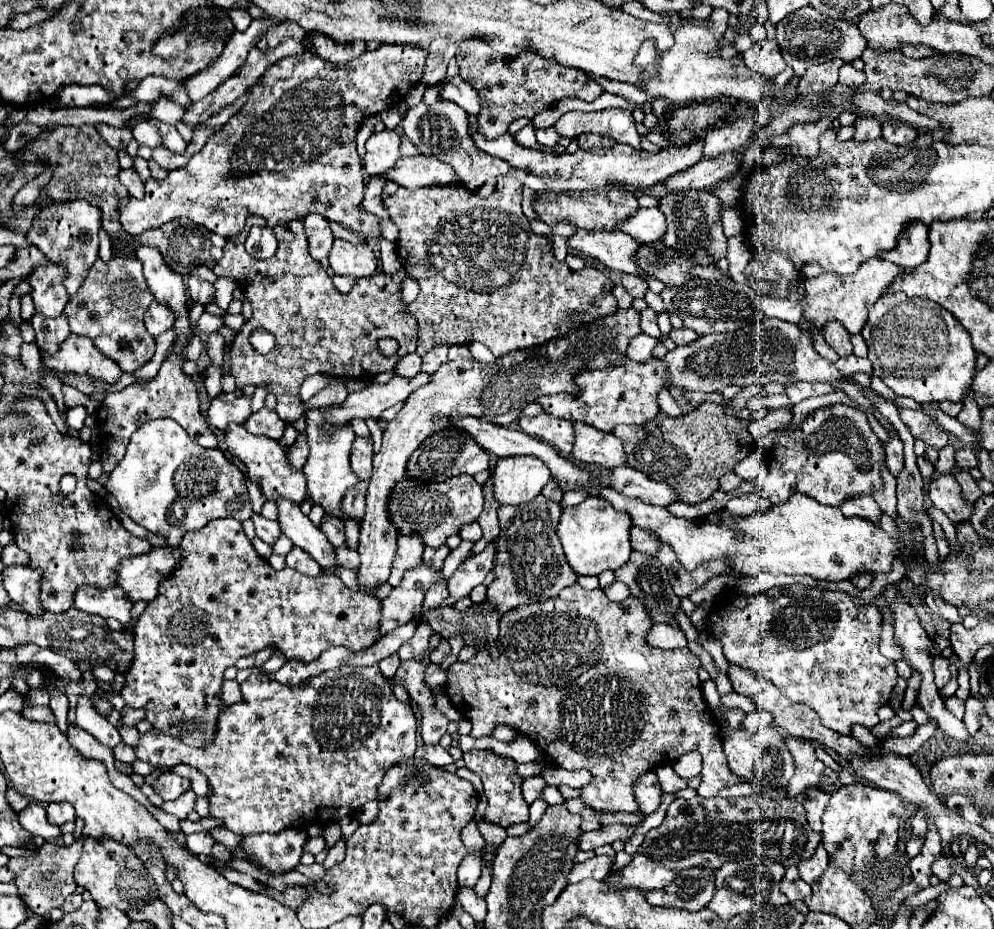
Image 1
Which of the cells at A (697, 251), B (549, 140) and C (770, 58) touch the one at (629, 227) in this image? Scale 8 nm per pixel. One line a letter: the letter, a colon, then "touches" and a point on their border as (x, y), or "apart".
A: touches (665, 222)
B: apart
C: apart

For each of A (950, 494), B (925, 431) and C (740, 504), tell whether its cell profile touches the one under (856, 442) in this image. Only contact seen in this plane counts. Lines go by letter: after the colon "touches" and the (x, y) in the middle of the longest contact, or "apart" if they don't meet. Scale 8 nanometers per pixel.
A: apart
B: apart
C: touches (764, 498)

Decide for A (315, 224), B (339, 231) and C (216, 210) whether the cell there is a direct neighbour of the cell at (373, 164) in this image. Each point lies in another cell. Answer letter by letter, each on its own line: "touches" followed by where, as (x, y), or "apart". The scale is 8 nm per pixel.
A: apart
B: apart
C: touches (363, 169)

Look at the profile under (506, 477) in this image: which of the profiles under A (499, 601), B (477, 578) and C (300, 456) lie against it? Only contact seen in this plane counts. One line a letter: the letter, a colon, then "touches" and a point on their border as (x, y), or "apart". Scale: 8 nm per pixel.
A: touches (519, 504)
B: apart
C: apart

